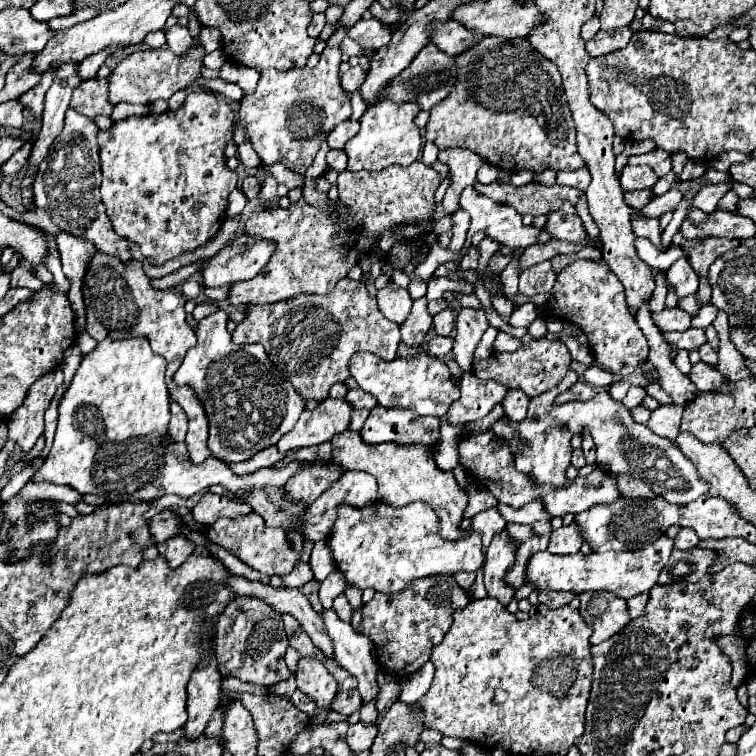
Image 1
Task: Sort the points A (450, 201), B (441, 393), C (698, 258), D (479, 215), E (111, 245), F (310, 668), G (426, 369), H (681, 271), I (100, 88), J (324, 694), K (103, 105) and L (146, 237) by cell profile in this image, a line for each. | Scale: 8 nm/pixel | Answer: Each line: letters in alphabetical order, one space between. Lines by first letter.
A
B G
C
D
E
F J
H
I K
L

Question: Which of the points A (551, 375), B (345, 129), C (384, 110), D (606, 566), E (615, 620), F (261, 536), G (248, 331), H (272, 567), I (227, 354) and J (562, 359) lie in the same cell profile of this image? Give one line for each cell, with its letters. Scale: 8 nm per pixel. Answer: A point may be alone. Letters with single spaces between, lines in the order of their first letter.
A J
B
C
D
E
F H
G
I

